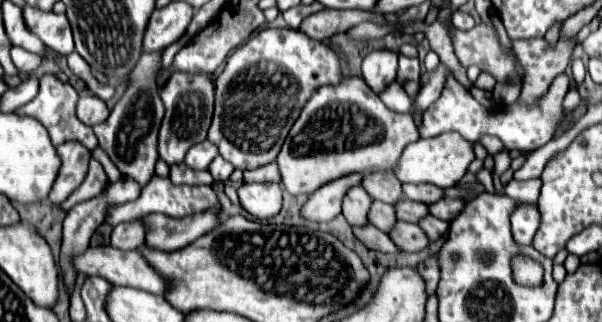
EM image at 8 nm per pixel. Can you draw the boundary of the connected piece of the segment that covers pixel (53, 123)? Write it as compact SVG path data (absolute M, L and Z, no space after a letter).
M44 74L44 76L40 78L40 92L38 92L38 96L36 96L32 102L20 106L16 112L18 112L20 116L34 116L36 120L40 120L40 122L44 124L44 128L48 130L50 140L52 140L54 146L64 144L64 142L78 140L78 142L84 144L88 150L94 150L94 148L98 146L98 140L96 140L92 128L86 126L86 124L82 124L82 122L76 118L76 110L74 110L74 108L76 108L76 102L78 102L78 92L76 92L70 84L58 80L58 76L54 76L54 74Z

